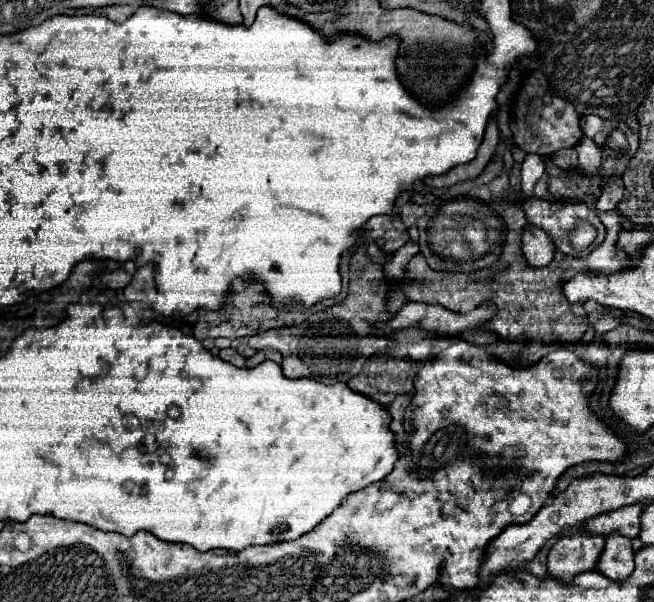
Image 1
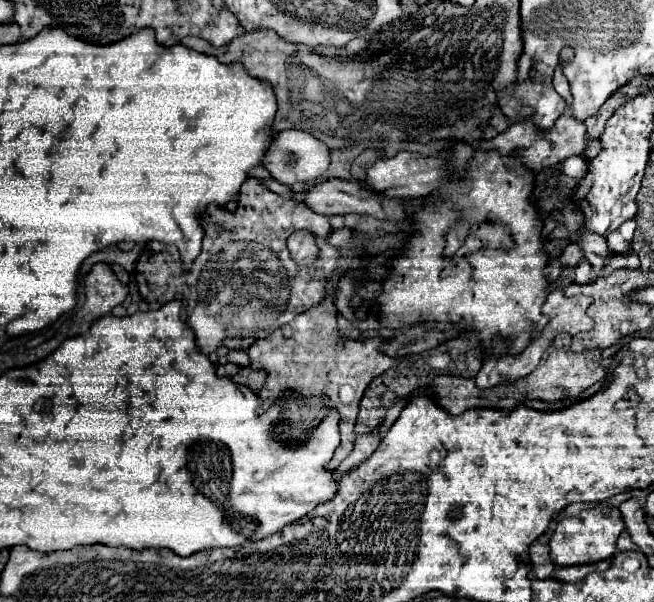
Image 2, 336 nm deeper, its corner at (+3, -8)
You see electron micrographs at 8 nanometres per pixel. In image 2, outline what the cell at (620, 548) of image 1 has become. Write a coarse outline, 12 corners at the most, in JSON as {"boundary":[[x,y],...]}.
{"boundary":[[611,560],[565,566],[553,576],[565,582],[579,582],[587,574],[605,572]]}

